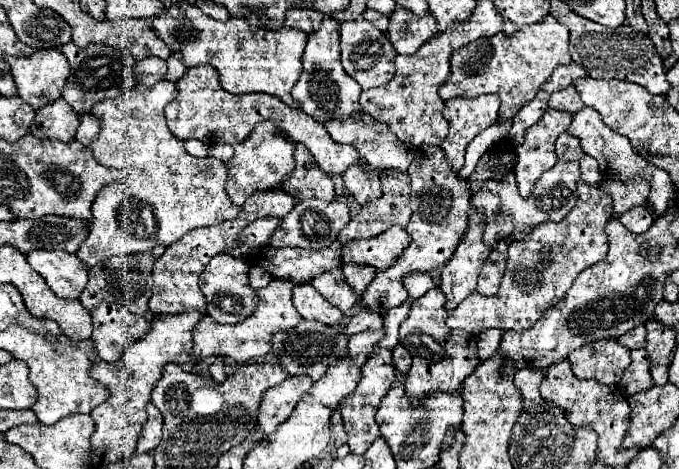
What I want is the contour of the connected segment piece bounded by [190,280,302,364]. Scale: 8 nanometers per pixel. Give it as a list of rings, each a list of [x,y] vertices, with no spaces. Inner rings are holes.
[[[272,280],[266,288],[258,290],[260,304],[256,312],[246,318],[246,322],[240,324],[218,324],[210,314],[206,314],[198,326],[194,326],[194,340],[192,340],[192,350],[190,350],[190,360],[192,362],[202,362],[210,358],[232,358],[234,362],[254,362],[270,352],[270,338],[278,330],[290,330],[294,328],[302,316],[296,312],[292,304],[292,290],[298,286],[298,282],[292,280]]]

